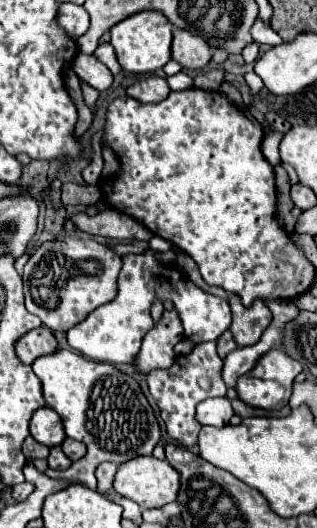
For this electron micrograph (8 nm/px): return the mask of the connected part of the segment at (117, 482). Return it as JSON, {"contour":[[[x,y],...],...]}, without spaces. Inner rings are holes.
{"contour":[[[136,456],[124,464],[118,466],[118,472],[114,476],[114,490],[122,496],[134,500],[142,510],[144,508],[162,508],[168,502],[176,500],[180,488],[180,474],[166,462],[158,460],[154,456]]]}

